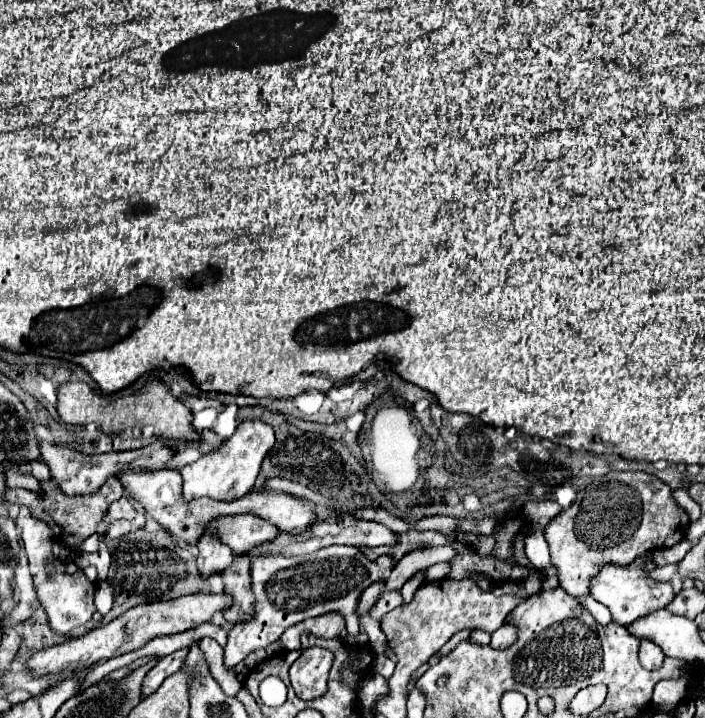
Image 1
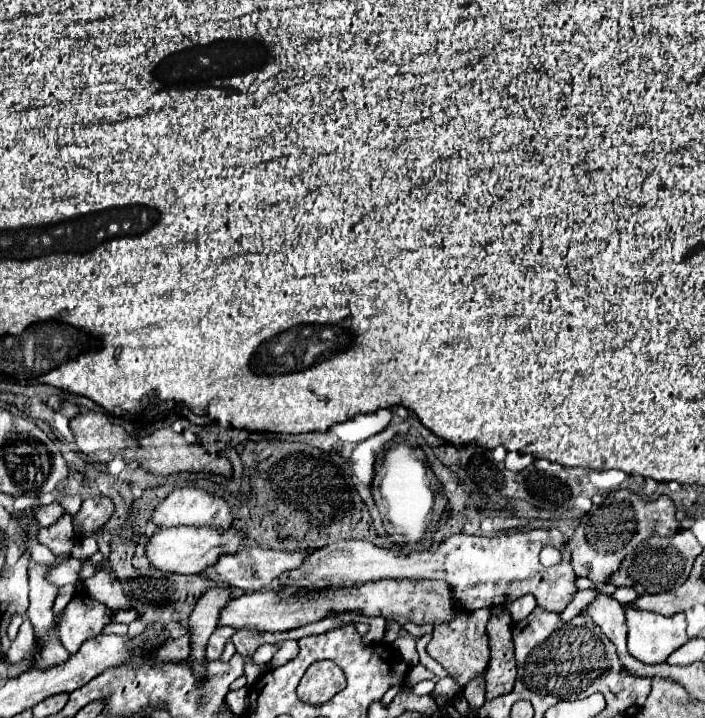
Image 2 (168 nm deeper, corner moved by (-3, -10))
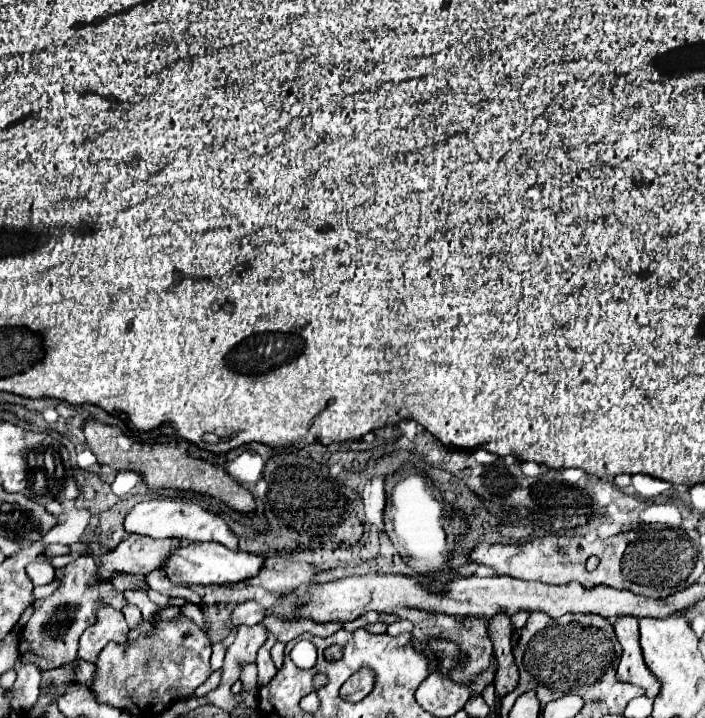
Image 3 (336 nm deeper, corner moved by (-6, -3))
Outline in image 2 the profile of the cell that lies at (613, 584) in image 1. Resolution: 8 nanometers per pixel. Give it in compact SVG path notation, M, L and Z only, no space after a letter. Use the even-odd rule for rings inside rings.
M623 605L625 611L625 619L627 619L627 649L629 653L643 661L643 663L663 663L667 659L667 655L671 655L671 651L675 651L675 647L681 647L687 641L687 621L685 621L685 613L675 613L671 617L665 617L661 613L653 613L653 611L643 611L631 605Z

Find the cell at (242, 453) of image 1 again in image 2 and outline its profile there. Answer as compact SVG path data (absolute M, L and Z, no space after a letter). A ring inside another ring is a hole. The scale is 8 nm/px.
M179 487L165 501L161 501L151 513L151 521L157 527L179 525L215 525L229 527L233 513L229 503L205 487Z

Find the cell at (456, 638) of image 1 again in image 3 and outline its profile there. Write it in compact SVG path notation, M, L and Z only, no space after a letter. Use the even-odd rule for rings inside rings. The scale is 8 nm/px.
M399 619L398 621L388 625L387 633L391 636L398 636L404 632L412 634L414 625L407 619Z

